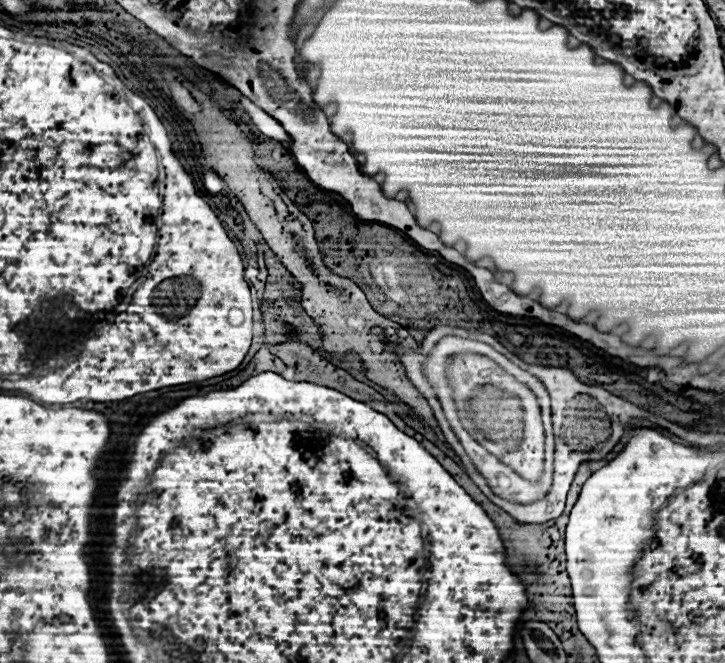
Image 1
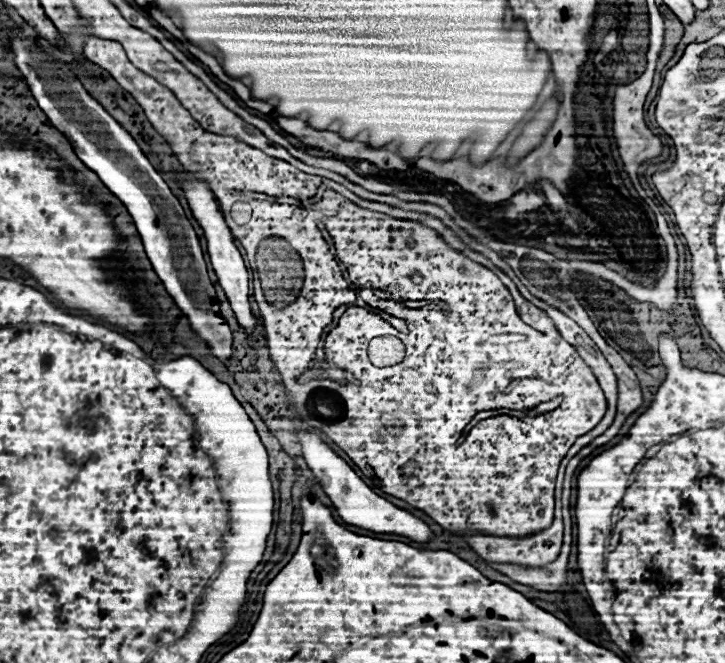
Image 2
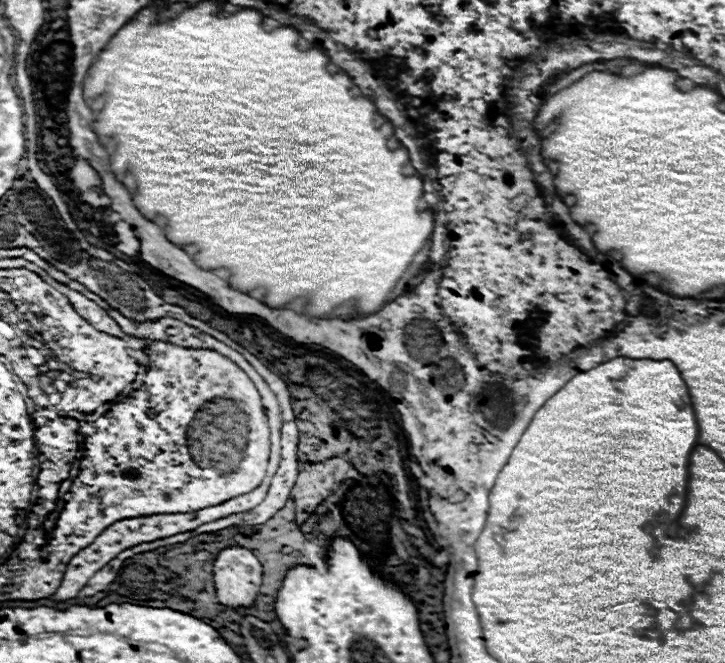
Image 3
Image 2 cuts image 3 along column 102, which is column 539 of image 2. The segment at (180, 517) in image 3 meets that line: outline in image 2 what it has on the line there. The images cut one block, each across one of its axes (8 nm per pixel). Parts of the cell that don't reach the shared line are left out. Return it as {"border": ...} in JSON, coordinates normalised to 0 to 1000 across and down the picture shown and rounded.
{"border":[[[772,769],[764,778],[764,787],[759,796],[739,802],[737,808],[720,808],[720,811],[695,811],[695,808],[679,808],[679,805],[665,805],[665,802],[651,802],[643,805],[643,817],[648,821],[648,827],[654,833],[659,833],[668,845],[673,848],[698,848],[698,851],[723,851],[723,854],[753,854],[759,848],[764,848],[772,836],[772,824],[775,824],[775,802],[778,802],[778,790],[775,790],[775,775]]]}

